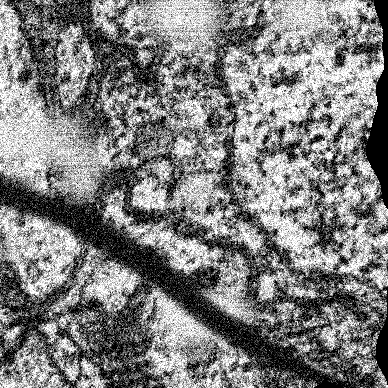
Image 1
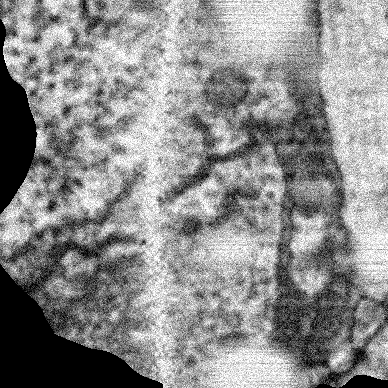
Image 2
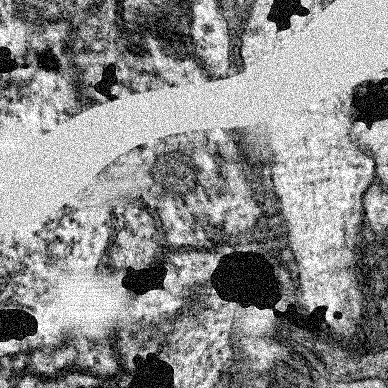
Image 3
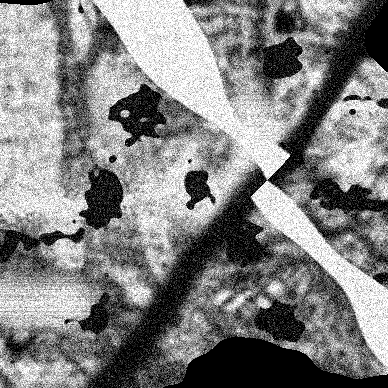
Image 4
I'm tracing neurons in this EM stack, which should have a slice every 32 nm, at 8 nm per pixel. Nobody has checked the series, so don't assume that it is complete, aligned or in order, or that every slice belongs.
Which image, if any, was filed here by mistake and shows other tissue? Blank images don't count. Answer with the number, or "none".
none

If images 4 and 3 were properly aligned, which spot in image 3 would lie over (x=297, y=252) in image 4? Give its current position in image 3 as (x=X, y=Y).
(x=68, y=386)

